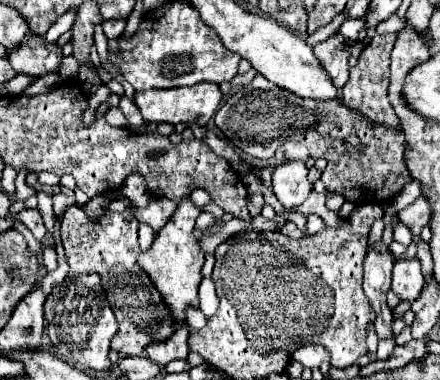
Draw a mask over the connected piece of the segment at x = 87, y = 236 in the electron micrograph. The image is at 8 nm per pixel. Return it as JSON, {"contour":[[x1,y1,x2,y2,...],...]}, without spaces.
{"contour":[[71,205,61,219,61,243,69,259,69,277,99,273,101,287,119,323,119,333,113,337,111,347,123,357,137,357,149,343,165,341,177,331,177,323,171,319,171,309,163,305,161,293,137,265,139,221,133,211,135,207,123,213,107,211,99,221,89,221,81,207]]}

